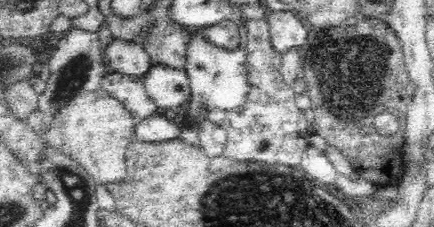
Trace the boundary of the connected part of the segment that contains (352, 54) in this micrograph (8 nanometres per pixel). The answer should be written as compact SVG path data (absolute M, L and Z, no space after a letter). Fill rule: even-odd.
M360 17L352 26L343 25L337 29L321 31L309 45L309 49L301 52L305 59L304 82L307 84L306 93L310 97L311 108L314 111L312 131L321 135L329 147L339 149L352 169L360 179L372 182L381 191L389 186L398 186L403 169L406 167L405 157L405 114L408 104L413 98L414 84L411 81L400 39L387 21ZM379 113L393 113L399 119L399 129L393 135L378 134L373 126L374 118Z

